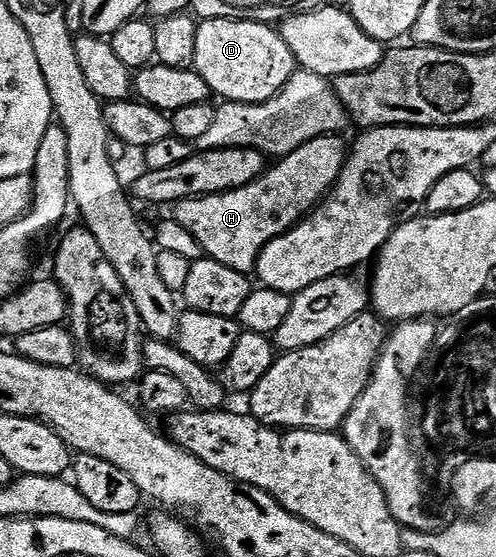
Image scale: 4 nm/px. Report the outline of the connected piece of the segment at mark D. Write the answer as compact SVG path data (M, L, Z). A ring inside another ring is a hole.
M217 17L211 21L197 22L196 51L194 52L193 70L208 83L211 94L222 96L223 102L239 101L258 105L276 96L288 83L296 71L296 62L288 43L284 43L281 32L273 24L260 21L233 21L227 17Z

